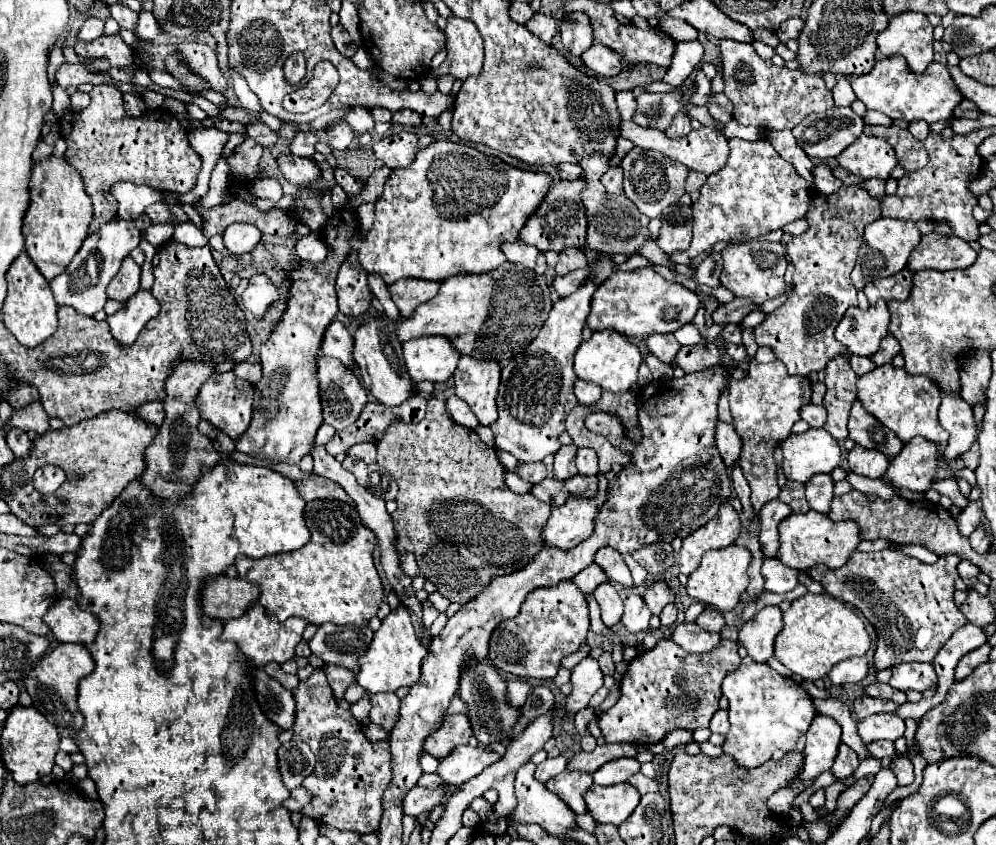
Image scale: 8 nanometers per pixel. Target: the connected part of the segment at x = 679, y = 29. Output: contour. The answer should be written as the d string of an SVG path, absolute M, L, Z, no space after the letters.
M664 17L660 21L658 29L662 29L668 37L672 37L676 41L692 41L698 35L698 31L692 25L688 25L682 19L674 19L674 17Z

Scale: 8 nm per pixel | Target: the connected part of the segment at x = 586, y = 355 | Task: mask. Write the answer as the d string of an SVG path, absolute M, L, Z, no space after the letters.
M604 329L604 331L594 331L588 341L580 343L574 357L574 371L578 373L580 379L592 381L600 385L604 391L626 393L638 381L638 367L642 361L644 359L640 355L640 349L634 343L630 343L614 329Z

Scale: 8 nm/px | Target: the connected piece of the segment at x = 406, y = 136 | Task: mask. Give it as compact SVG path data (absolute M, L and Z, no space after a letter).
M402 129L394 135L382 137L372 145L376 159L384 161L386 167L398 169L404 165L410 165L418 153L418 133Z

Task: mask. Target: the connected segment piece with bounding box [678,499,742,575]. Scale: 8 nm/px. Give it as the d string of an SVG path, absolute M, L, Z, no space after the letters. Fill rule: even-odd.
M726 499L722 503L722 509L718 511L718 517L714 517L714 521L708 521L702 529L696 529L690 537L682 541L680 559L678 559L680 573L690 575L692 571L696 571L704 551L722 549L722 547L732 545L736 537L740 535L740 529L742 529L740 515Z

